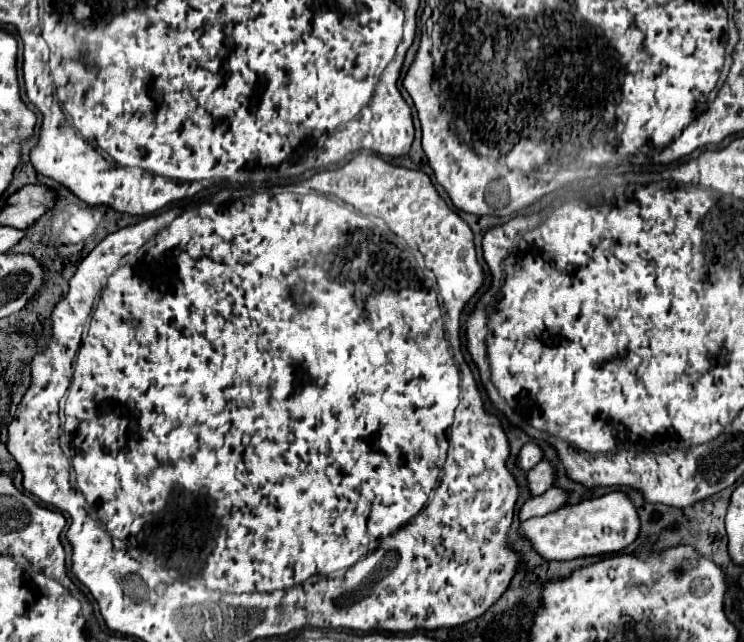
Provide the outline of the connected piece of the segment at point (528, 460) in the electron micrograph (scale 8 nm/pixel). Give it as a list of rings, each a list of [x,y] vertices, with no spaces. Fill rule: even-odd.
[[[528,442],[528,444],[522,446],[516,464],[518,464],[522,470],[532,470],[532,466],[536,466],[536,464],[542,460],[542,456],[544,456],[544,450],[542,450],[538,444]]]

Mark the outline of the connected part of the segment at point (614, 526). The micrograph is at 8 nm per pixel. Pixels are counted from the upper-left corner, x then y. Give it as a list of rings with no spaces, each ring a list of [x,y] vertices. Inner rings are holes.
[[[614,490],[600,498],[582,500],[572,506],[564,506],[540,518],[522,522],[522,532],[530,538],[532,546],[548,560],[574,560],[584,556],[616,554],[630,546],[640,532],[640,518],[634,502],[626,492]]]

